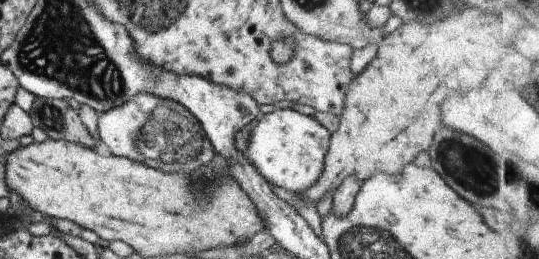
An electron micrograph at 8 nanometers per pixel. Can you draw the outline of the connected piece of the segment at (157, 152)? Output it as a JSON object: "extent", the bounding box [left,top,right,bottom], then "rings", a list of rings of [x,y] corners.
{"extent":[96,94,215,172],"rings":[[[136,94],[122,106],[99,113],[96,128],[100,142],[108,147],[112,155],[162,172],[194,172],[208,165],[215,153],[198,120],[184,106],[152,94]]]}

